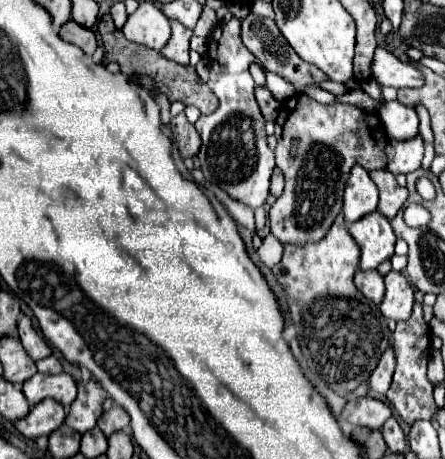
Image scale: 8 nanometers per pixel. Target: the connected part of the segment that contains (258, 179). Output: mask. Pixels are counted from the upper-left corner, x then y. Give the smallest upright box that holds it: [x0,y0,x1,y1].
[194,19,274,209]

